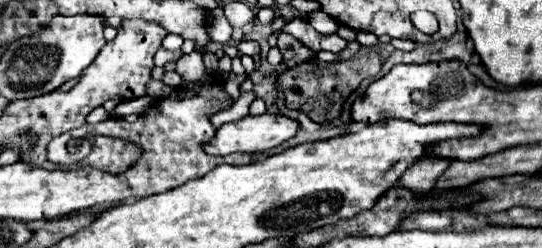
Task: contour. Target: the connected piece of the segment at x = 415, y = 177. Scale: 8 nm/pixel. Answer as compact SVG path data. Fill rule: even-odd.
M424 156L416 164L412 164L406 174L402 174L402 178L396 182L396 188L408 188L412 192L430 192L434 180L448 168L448 164L450 160Z

